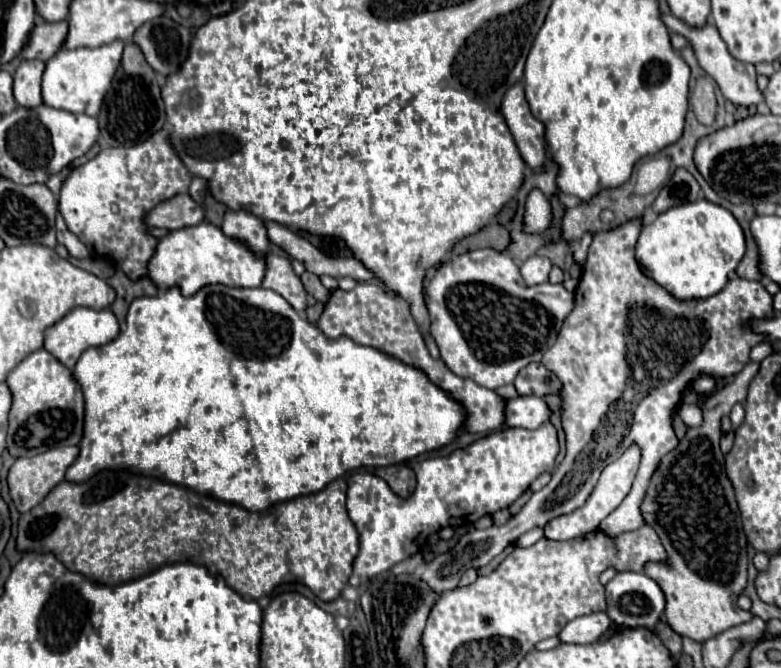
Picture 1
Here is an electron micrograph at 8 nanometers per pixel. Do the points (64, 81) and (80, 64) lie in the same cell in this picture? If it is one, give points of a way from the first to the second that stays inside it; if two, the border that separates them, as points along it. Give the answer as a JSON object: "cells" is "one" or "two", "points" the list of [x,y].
{"cells":"one","points":[[76,77]]}

